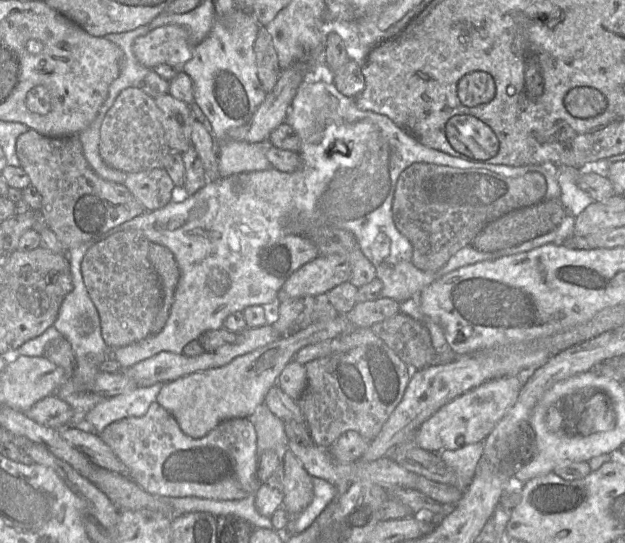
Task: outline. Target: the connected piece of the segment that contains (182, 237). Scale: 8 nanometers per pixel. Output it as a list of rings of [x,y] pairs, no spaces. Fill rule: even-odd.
[[[320,69],[314,73],[305,74],[305,81],[300,85],[292,100],[285,123],[289,124],[300,138],[298,154],[302,165],[298,170],[288,173],[271,168],[262,171],[236,173],[228,177],[221,177],[217,181],[208,181],[204,187],[189,195],[183,201],[170,202],[162,208],[145,211],[143,214],[111,228],[67,253],[73,289],[64,298],[53,327],[68,340],[76,360],[79,361],[79,366],[75,367],[72,377],[68,380],[71,381],[74,388],[93,389],[95,376],[100,372],[99,364],[104,361],[102,352],[108,348],[102,337],[99,313],[84,283],[81,263],[85,253],[93,245],[112,234],[125,230],[141,232],[150,242],[167,247],[174,254],[180,269],[180,280],[176,289],[175,302],[164,329],[156,335],[149,335],[145,339],[130,345],[112,348],[115,351],[117,362],[122,367],[121,369],[126,369],[160,352],[183,354],[183,348],[187,343],[198,339],[207,331],[222,328],[226,317],[236,311],[243,312],[246,307],[252,305],[264,307],[276,305],[278,292],[286,279],[266,272],[260,265],[259,253],[267,244],[276,241],[283,235],[291,234],[289,229],[293,224],[299,223],[300,220],[312,220],[351,232],[356,237],[364,255],[375,267],[377,277],[383,283],[381,298],[391,298],[399,302],[417,297],[426,286],[433,283],[432,280],[438,279],[460,267],[500,258],[499,251],[483,252],[469,245],[454,254],[435,273],[421,271],[413,264],[412,244],[396,228],[392,205],[400,174],[414,163],[429,163],[459,169],[483,168],[506,177],[519,177],[528,172],[539,172],[545,179],[548,176],[549,165],[536,164],[513,167],[475,163],[429,148],[407,135],[387,116],[360,110],[356,106],[355,98],[346,97],[340,93],[333,82],[321,81]]]

